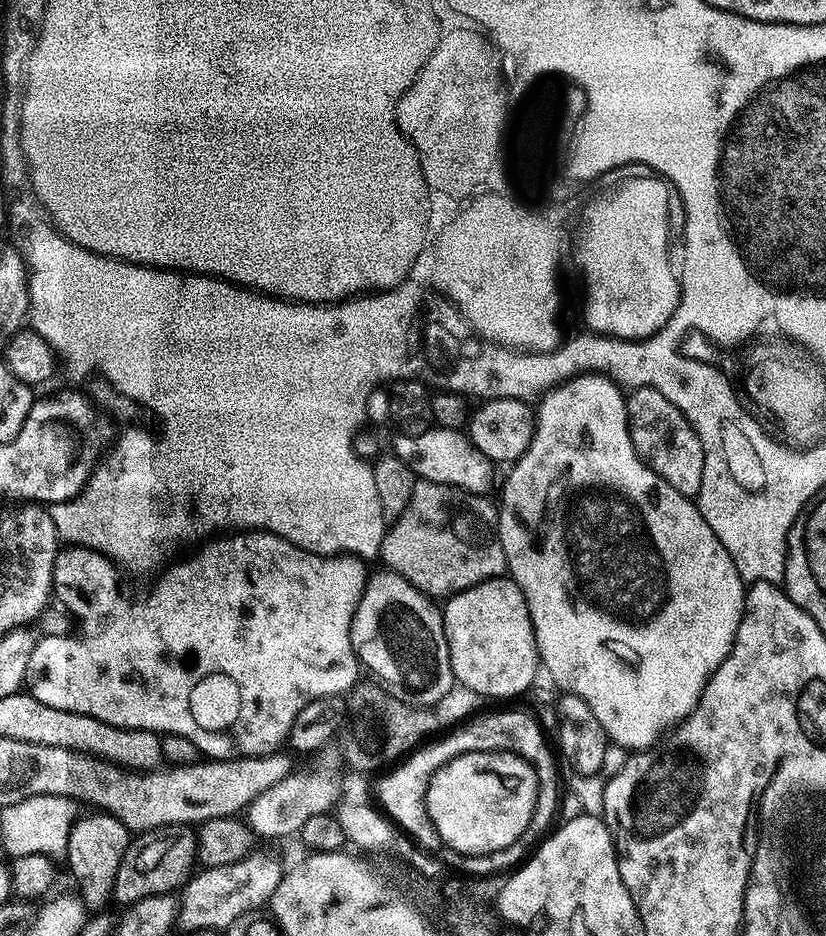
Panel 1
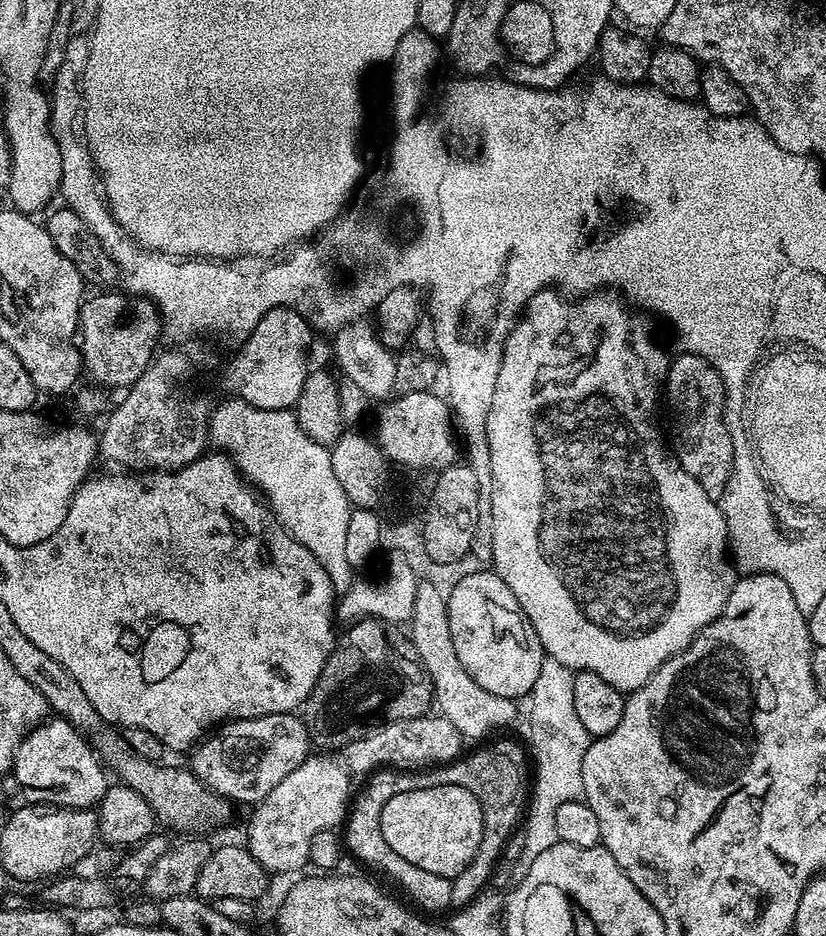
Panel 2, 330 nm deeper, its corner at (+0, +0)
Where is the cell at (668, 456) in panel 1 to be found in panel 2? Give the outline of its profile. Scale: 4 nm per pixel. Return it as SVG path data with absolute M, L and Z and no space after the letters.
M689 352L677 355L669 363L662 385L663 399L668 399L668 420L672 423L670 448L676 461L706 490L710 499L719 501L728 489L734 466L734 442L724 420L724 383L710 362Z

